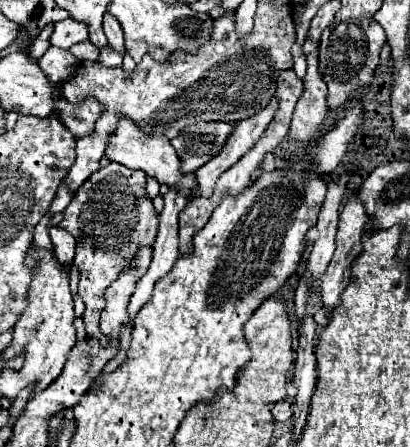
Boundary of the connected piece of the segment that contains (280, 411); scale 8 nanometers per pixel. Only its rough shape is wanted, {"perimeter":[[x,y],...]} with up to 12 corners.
{"perimeter":[[292,398],[277,402],[272,410],[277,422],[292,418]]}

